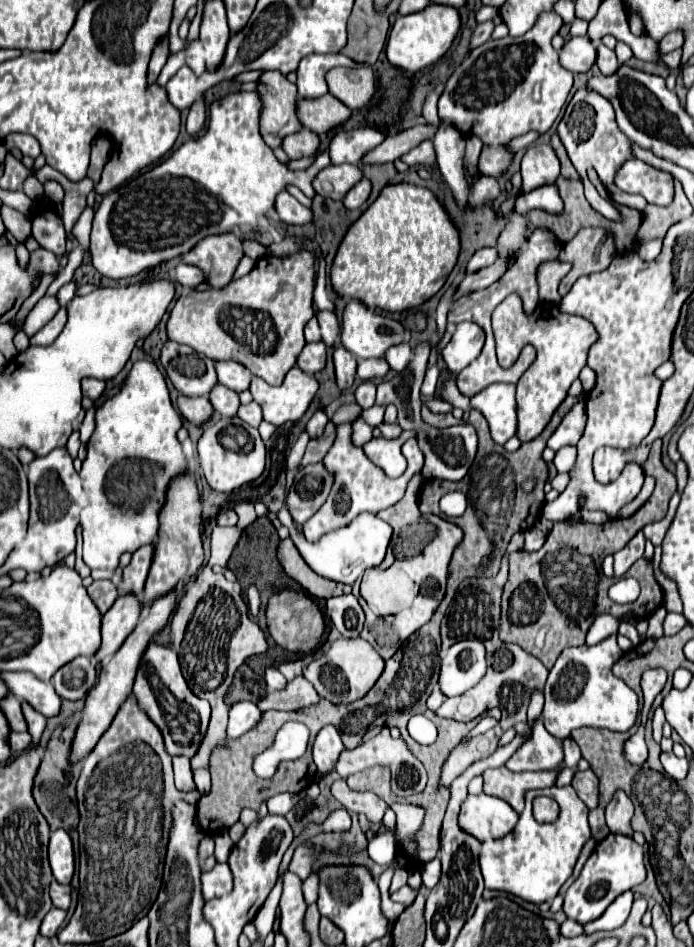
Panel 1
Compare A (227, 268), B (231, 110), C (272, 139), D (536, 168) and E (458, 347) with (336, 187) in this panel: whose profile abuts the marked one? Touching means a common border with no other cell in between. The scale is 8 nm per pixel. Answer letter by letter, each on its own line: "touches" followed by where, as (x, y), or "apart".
A: apart
B: touches (318, 175)
C: apart
D: apart
E: apart

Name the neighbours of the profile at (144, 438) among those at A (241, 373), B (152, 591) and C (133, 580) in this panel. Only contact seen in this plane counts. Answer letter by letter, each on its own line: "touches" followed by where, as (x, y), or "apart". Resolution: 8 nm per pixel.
A: apart
B: touches (166, 503)
C: touches (142, 546)

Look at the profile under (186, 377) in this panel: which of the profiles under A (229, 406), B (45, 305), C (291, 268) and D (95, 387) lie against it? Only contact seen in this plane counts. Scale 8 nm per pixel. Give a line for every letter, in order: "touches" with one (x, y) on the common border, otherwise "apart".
A: touches (212, 389)
B: apart
C: touches (193, 349)
D: apart

